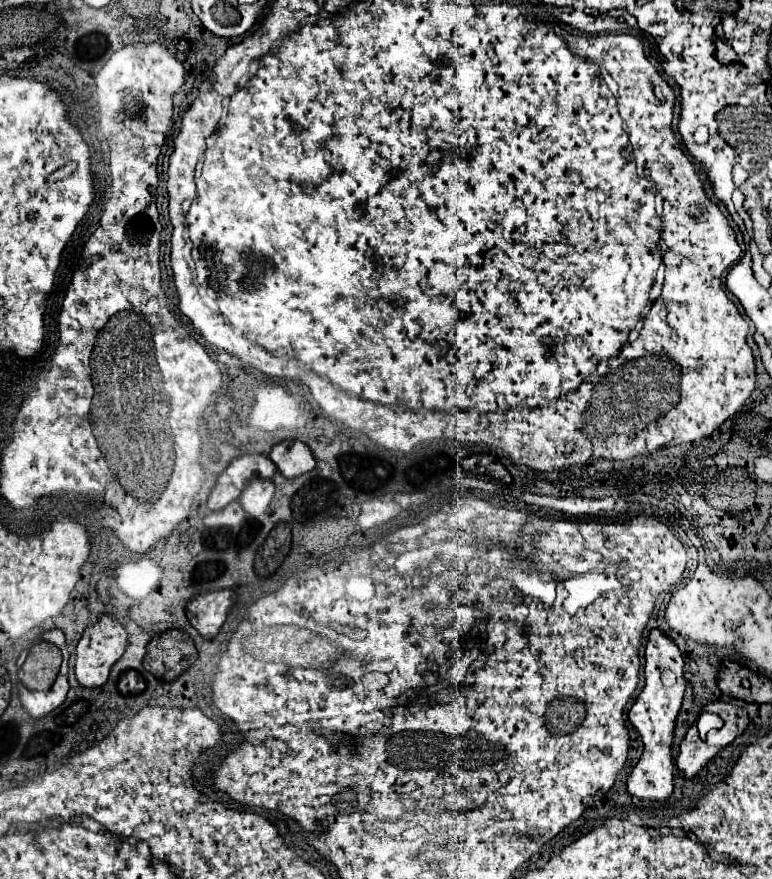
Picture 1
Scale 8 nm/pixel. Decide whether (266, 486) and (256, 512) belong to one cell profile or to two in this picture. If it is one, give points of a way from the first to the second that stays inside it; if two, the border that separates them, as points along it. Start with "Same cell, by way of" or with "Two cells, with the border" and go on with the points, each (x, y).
Same cell, by way of (265, 496)

